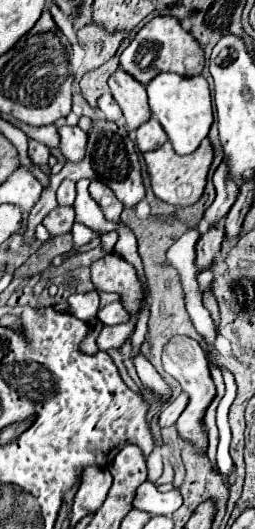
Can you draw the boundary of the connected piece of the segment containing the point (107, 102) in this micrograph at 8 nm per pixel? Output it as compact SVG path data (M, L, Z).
M104 94L104 96L98 98L98 110L104 114L106 120L112 120L112 122L122 120L122 112L118 110L118 104L114 102L112 94Z

